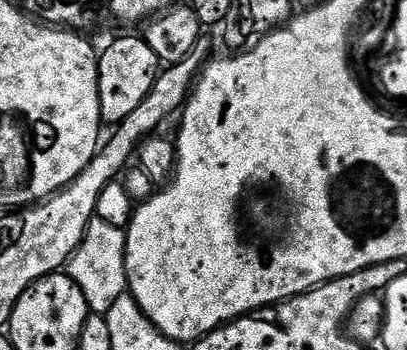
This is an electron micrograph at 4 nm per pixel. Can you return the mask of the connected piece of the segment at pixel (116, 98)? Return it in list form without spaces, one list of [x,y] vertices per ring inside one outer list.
[[[145,36],[118,37],[98,54],[98,90],[100,91],[100,115],[107,126],[113,127],[128,119],[152,91],[160,72],[156,51],[148,47]]]

